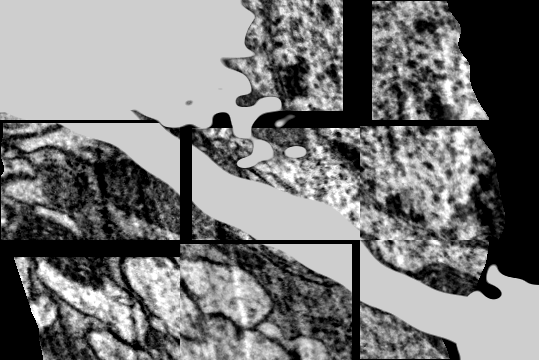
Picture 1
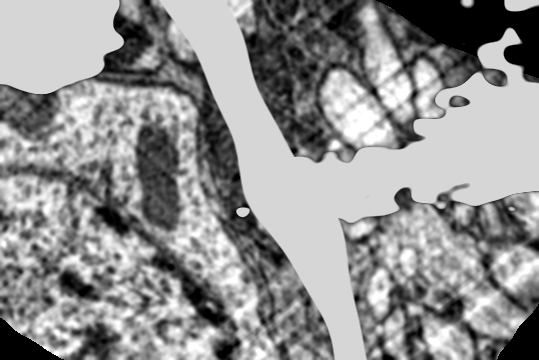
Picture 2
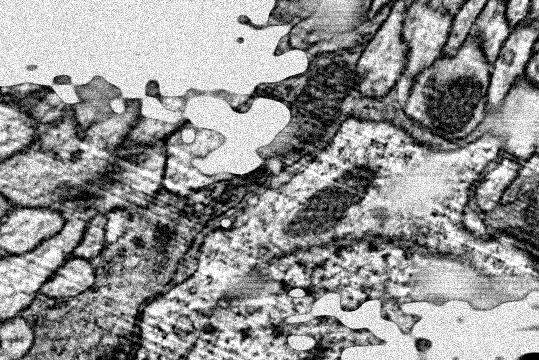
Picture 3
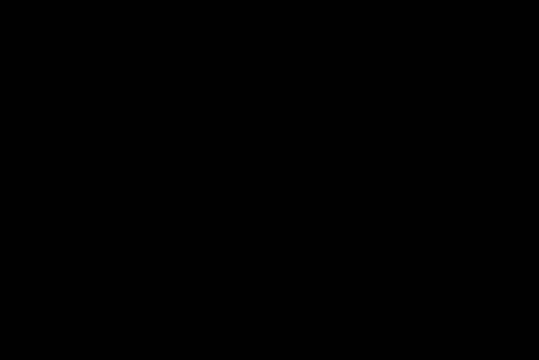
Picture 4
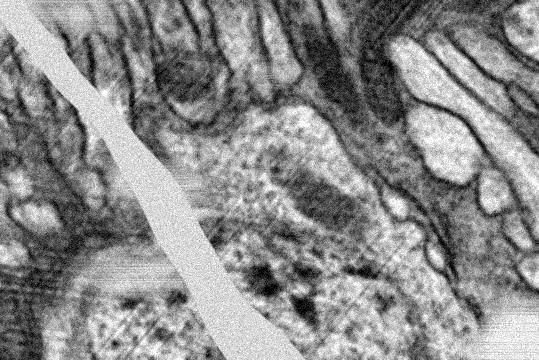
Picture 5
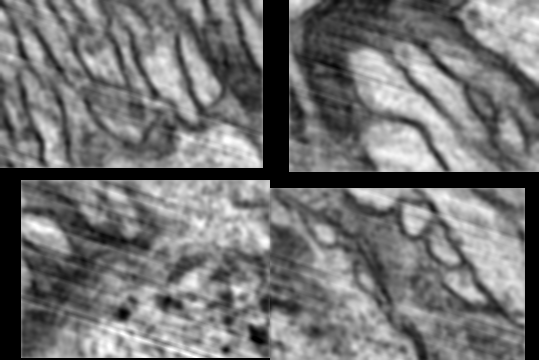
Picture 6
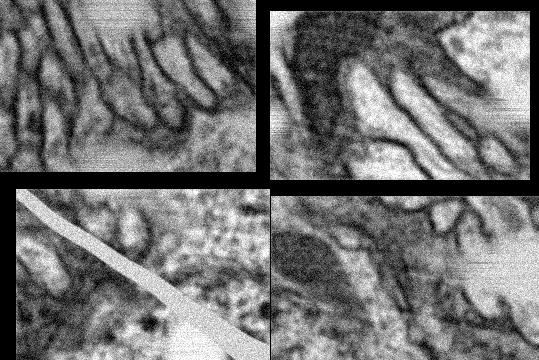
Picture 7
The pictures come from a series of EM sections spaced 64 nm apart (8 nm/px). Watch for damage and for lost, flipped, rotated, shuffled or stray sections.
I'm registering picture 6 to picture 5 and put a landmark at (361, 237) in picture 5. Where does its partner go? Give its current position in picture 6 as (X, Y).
(292, 264)

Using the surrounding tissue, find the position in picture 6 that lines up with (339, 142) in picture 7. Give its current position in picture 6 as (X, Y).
(357, 125)

